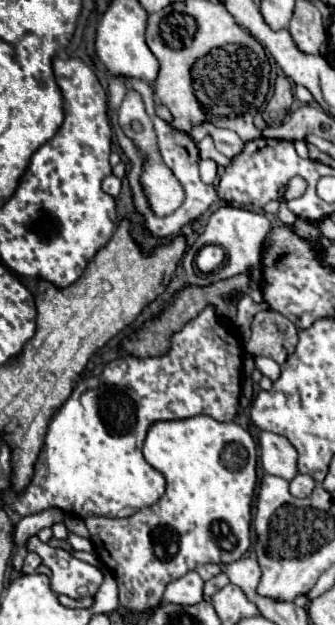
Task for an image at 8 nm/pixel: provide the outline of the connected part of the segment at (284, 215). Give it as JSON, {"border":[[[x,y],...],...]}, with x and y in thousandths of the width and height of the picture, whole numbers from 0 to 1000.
{"border":[[[842,299],[836,302],[836,312],[830,312],[830,322],[836,322],[836,338],[830,338],[830,350],[842,354],[842,357],[854,357],[860,363],[872,363],[878,360],[878,354],[884,354],[884,344],[860,334],[860,328],[854,328],[854,318],[848,318],[848,309],[854,309],[854,299]]]}

